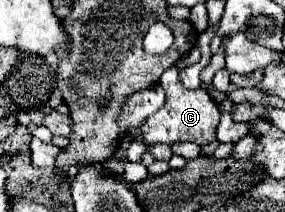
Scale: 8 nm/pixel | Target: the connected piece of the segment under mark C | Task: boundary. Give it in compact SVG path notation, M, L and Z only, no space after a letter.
M170 67L162 73L159 85L165 90L166 103L144 121L144 125L140 127L142 139L130 141L130 145L126 149L126 161L130 161L130 163L138 163L142 153L152 143L172 145L176 141L192 141L198 145L206 145L206 143L216 141L216 127L220 123L220 113L218 113L218 105L210 99L210 95L204 89L194 89L194 91L184 89L176 67Z

